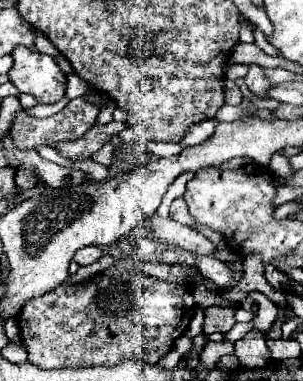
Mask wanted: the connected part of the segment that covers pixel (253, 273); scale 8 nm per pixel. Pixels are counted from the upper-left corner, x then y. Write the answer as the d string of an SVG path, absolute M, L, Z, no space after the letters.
M251 254L243 261L244 275L234 287L221 293L228 301L242 301L251 291L259 291L274 303L286 303L285 294L272 288L264 277L264 266L259 254Z

